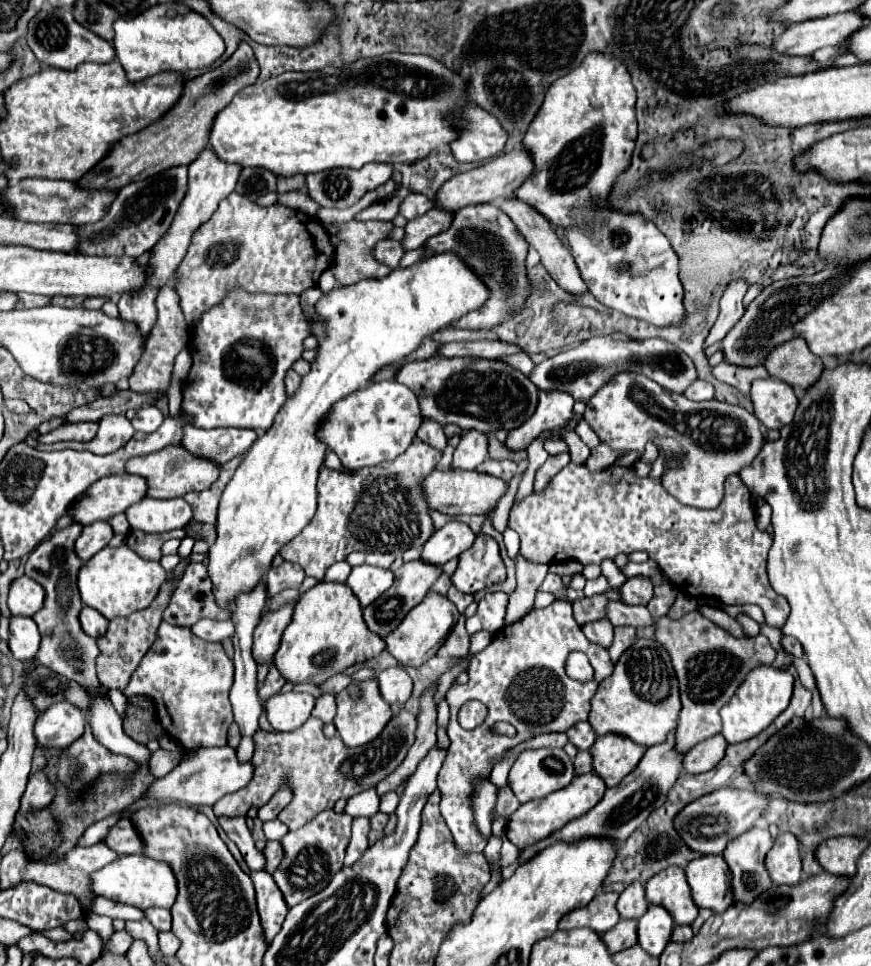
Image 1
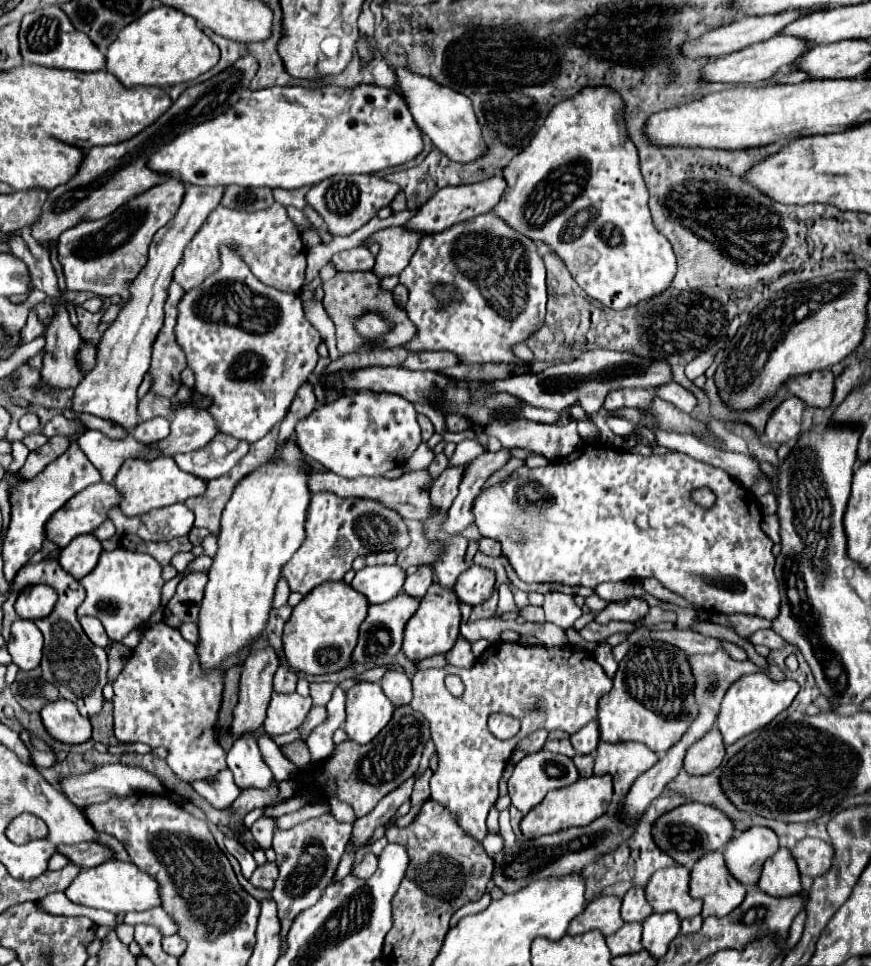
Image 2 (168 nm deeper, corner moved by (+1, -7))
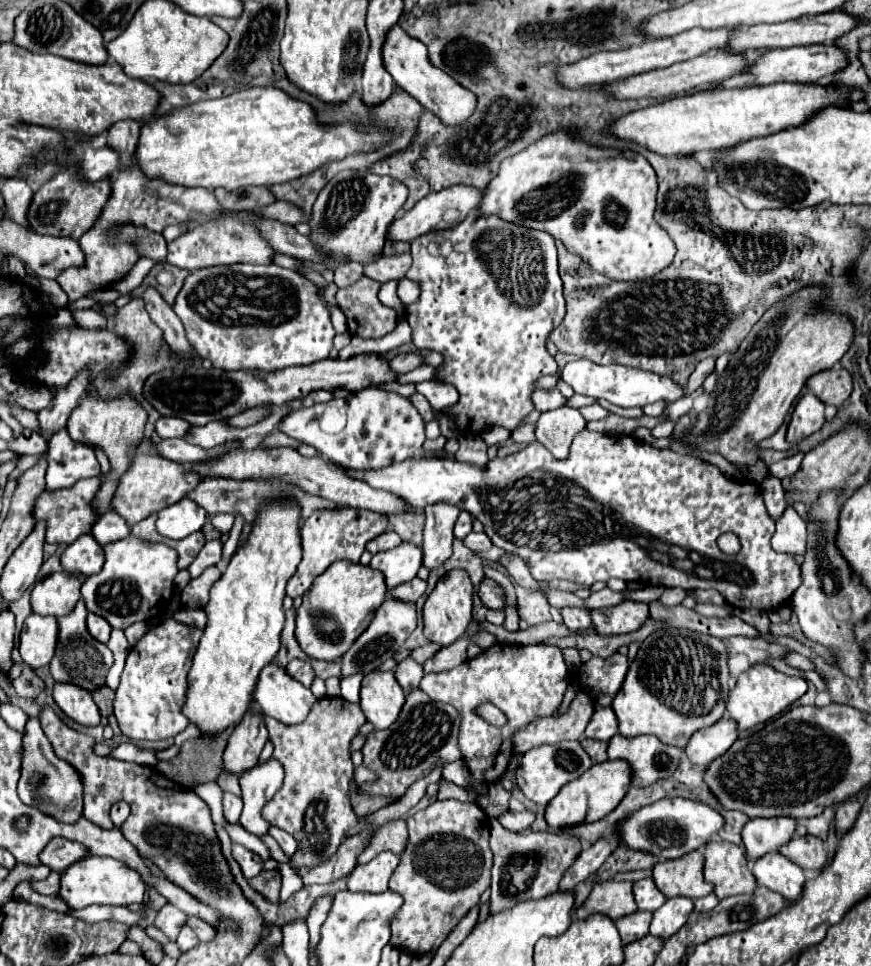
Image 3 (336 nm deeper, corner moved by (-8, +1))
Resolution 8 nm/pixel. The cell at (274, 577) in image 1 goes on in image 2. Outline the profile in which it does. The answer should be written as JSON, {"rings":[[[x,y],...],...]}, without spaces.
{"rings":[[[158,622],[154,624],[152,628],[148,628],[140,640],[140,644],[134,648],[134,654],[132,658],[128,660],[128,664],[124,666],[124,670],[120,672],[118,680],[114,682],[114,734],[118,740],[122,742],[142,742],[142,744],[148,744],[150,748],[156,748],[156,746],[164,746],[168,750],[168,756],[166,756],[166,762],[168,766],[174,770],[174,774],[184,780],[184,782],[192,782],[192,780],[208,780],[208,778],[214,778],[218,770],[226,768],[226,754],[222,750],[222,746],[216,742],[216,736],[214,736],[214,726],[218,722],[218,710],[220,710],[220,704],[222,704],[222,690],[224,690],[224,676],[226,676],[226,670],[232,666],[232,662],[228,662],[228,666],[224,666],[224,674],[200,674],[200,660],[196,658],[196,646],[190,644],[188,640],[182,638],[180,630],[176,628],[170,628],[166,626],[164,622]]]}

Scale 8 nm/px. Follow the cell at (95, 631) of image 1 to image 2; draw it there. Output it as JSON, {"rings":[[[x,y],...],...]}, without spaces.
{"rings":[[[82,616],[82,618],[80,618],[80,624],[82,624],[86,636],[88,636],[96,646],[106,648],[106,646],[110,644],[110,638],[106,636],[106,630],[104,630],[102,622],[98,622],[98,620],[92,618],[92,616]]]}

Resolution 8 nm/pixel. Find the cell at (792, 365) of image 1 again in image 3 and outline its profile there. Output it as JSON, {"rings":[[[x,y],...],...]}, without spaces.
{"rings":[[[839,366],[819,372],[807,380],[807,390],[811,390],[823,404],[839,408],[851,396],[851,374]]]}

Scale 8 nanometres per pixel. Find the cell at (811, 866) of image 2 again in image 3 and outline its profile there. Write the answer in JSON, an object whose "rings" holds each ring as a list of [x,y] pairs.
{"rings":[[[809,834],[801,838],[791,838],[785,846],[779,846],[779,852],[785,854],[785,858],[789,858],[791,862],[797,862],[797,866],[803,868],[807,880],[817,876],[827,864],[823,840]]]}

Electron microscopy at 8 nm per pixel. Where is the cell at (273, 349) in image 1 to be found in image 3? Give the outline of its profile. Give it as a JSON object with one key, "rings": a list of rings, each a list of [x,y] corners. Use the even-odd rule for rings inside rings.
{"rings":[[[233,264],[193,270],[187,276],[181,292],[177,294],[173,312],[181,318],[187,330],[187,338],[197,350],[197,354],[211,360],[213,366],[221,370],[257,368],[259,364],[263,364],[261,370],[281,370],[289,366],[313,364],[329,356],[335,338],[329,310],[319,294],[319,288],[295,270],[279,268],[273,264]],[[209,288],[217,288],[219,292],[211,294]]]}

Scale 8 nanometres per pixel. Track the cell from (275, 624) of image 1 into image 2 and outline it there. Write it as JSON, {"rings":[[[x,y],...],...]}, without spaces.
{"rings":[[[266,646],[264,650],[252,650],[252,654],[246,656],[244,664],[242,664],[242,678],[240,678],[240,700],[238,706],[234,708],[234,722],[232,722],[232,732],[234,738],[246,734],[246,732],[254,732],[260,728],[260,724],[266,718],[266,706],[270,702],[272,696],[272,678],[274,672],[280,666],[280,658],[276,654],[276,650],[272,650],[270,646]]]}

